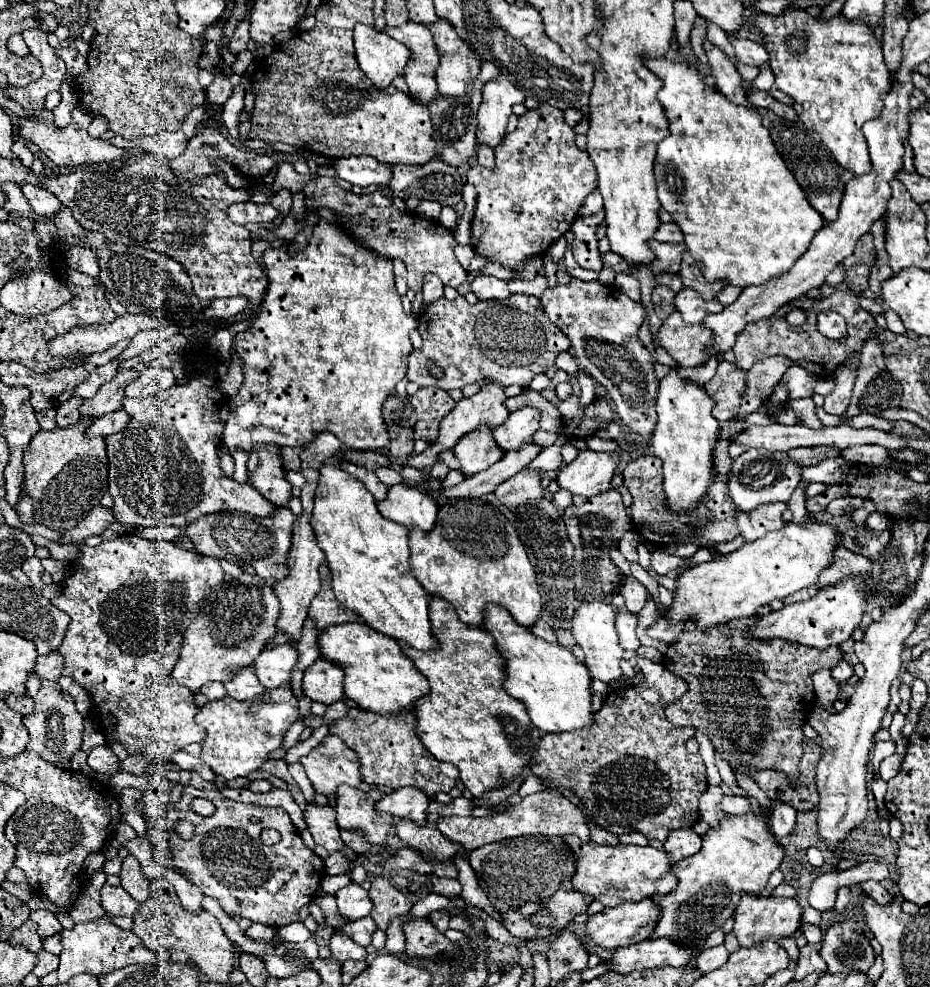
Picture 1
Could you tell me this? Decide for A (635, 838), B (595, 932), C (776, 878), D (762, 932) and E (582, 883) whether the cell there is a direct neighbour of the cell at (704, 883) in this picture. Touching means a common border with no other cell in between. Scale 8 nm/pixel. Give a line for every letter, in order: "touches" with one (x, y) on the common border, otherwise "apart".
A: apart
B: touches (658, 915)
C: touches (767, 881)
D: touches (739, 899)
E: touches (674, 887)

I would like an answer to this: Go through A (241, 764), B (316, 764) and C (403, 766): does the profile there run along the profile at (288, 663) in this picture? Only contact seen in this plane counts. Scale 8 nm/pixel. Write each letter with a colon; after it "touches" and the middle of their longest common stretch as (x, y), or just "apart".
A: touches (278, 687)
B: apart
C: apart

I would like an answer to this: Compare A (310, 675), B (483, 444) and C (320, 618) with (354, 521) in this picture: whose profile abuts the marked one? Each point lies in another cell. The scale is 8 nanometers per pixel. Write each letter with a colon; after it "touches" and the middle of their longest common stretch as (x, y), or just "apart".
A: apart
B: apart
C: touches (336, 597)

